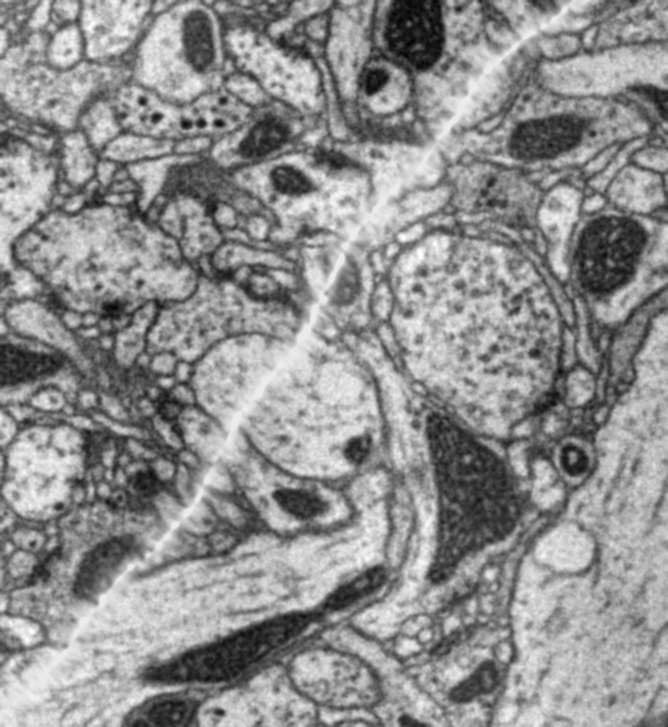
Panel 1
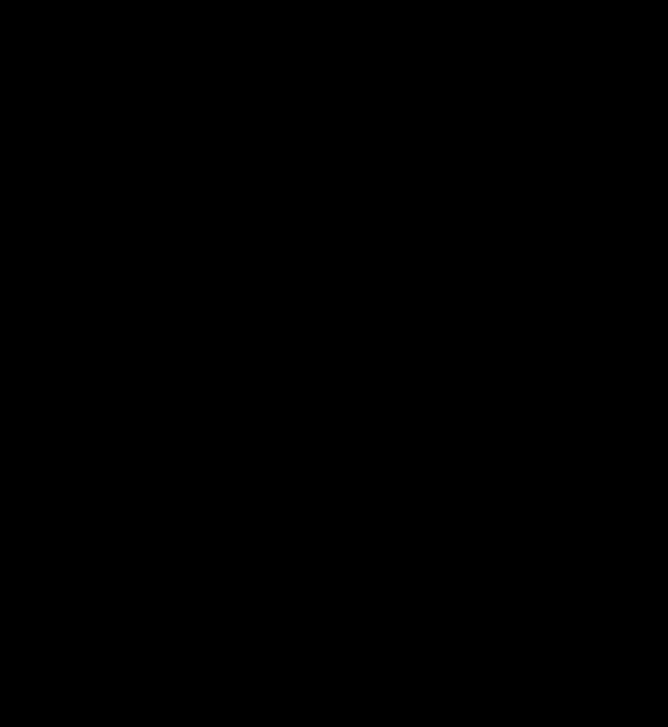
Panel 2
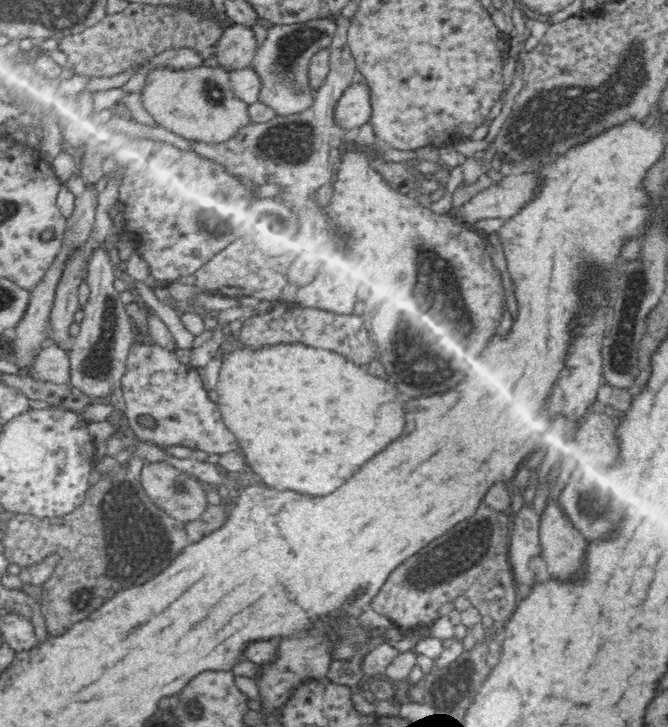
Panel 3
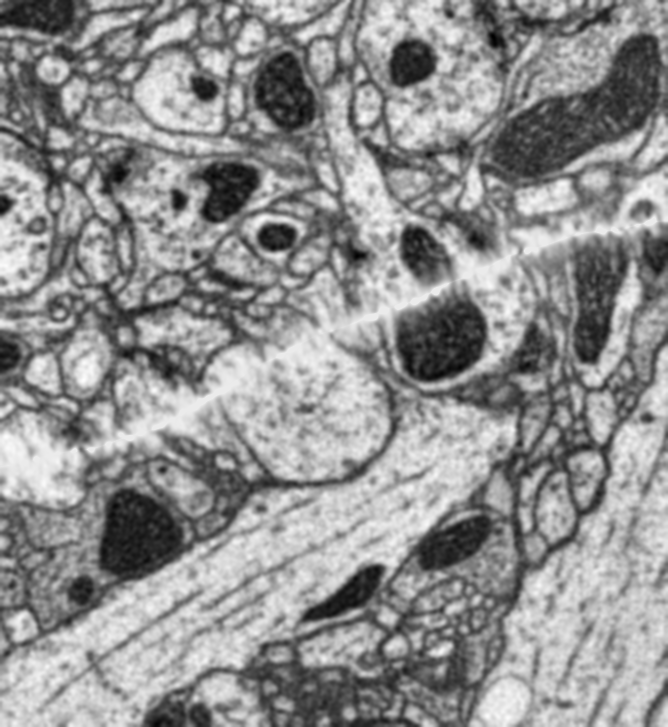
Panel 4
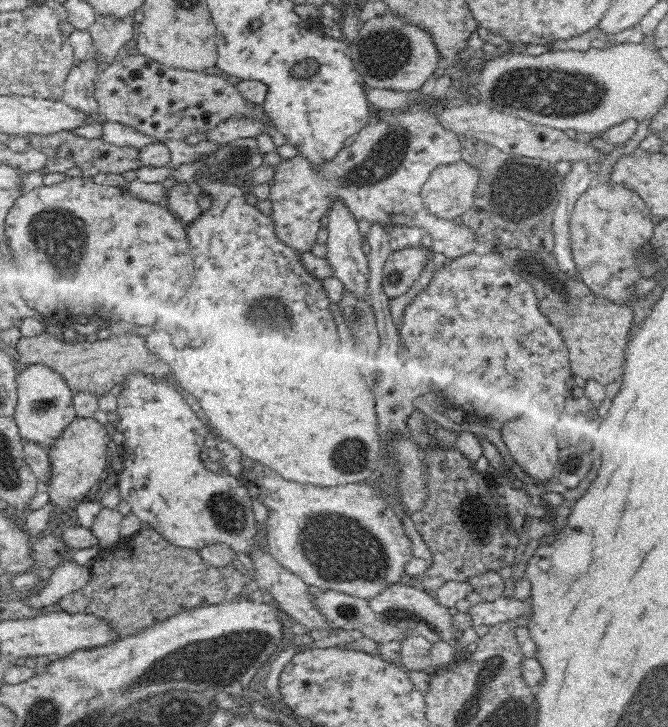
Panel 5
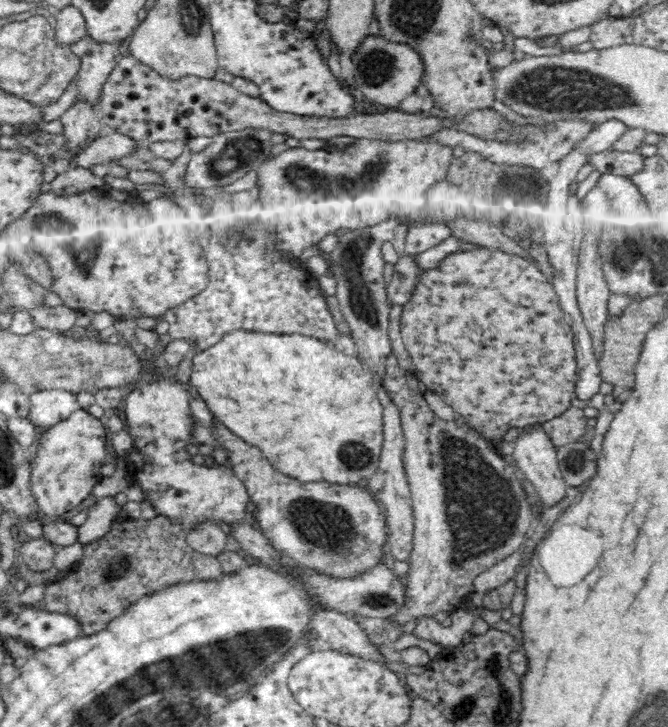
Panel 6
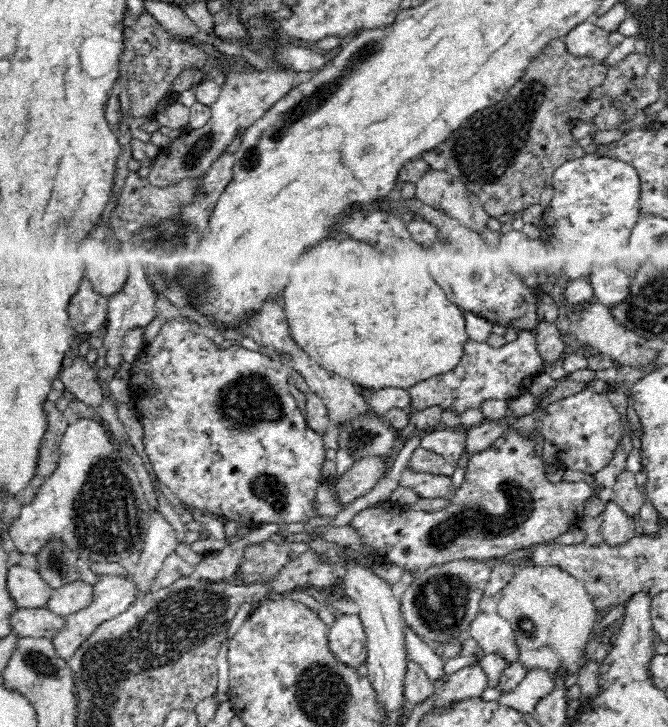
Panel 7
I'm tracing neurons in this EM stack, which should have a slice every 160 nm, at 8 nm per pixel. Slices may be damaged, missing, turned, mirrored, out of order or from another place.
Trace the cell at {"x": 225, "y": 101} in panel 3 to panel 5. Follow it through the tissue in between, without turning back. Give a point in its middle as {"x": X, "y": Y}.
{"x": 177, "y": 30}

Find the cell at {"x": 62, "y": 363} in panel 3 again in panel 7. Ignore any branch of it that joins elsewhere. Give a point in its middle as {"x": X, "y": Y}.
{"x": 609, "y": 286}

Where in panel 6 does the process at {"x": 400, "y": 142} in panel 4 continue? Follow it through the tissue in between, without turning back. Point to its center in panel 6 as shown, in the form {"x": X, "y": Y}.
{"x": 422, "y": 0}

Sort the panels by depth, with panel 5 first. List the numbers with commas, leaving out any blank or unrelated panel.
5, 6, 1, 7, 4, 3

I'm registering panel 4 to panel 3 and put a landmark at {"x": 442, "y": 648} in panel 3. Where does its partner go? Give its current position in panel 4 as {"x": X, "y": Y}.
{"x": 442, "y": 640}

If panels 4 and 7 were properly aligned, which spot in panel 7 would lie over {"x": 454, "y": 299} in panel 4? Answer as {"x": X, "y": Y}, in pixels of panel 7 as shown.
{"x": 241, "y": 444}

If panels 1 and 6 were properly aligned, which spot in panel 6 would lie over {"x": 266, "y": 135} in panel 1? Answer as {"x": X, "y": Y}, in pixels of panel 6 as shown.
{"x": 262, "y": 129}

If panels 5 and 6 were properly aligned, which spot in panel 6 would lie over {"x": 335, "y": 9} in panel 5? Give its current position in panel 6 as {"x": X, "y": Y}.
{"x": 334, "y": 11}

